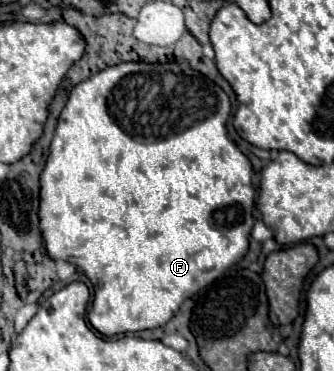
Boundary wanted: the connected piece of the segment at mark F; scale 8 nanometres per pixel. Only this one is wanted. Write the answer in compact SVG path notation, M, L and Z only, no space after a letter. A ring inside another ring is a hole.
M122 63L110 69L98 71L86 81L78 83L58 117L58 125L50 143L50 155L42 169L40 177L40 205L38 205L38 227L42 233L42 241L46 245L46 253L54 261L66 261L76 265L80 273L84 273L94 289L96 297L88 311L90 325L102 333L104 337L114 337L120 333L136 333L144 329L156 329L166 325L182 301L192 297L206 285L210 285L216 277L220 277L230 265L240 261L240 257L248 251L248 237L254 225L252 205L254 205L254 187L252 187L252 165L246 155L238 151L238 147L228 139L226 119L230 115L228 95L206 79L202 73L182 67L178 63ZM220 213L220 229L216 229L214 217Z

